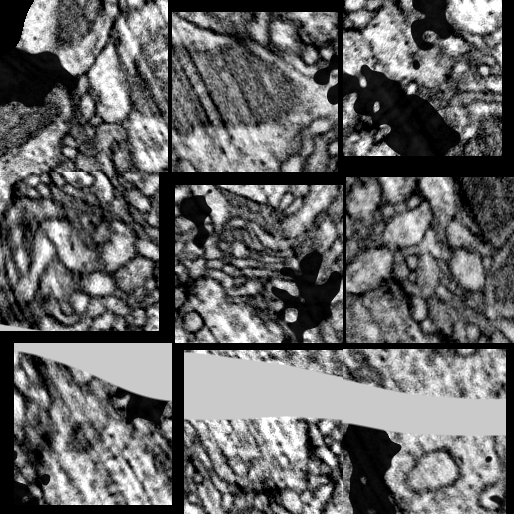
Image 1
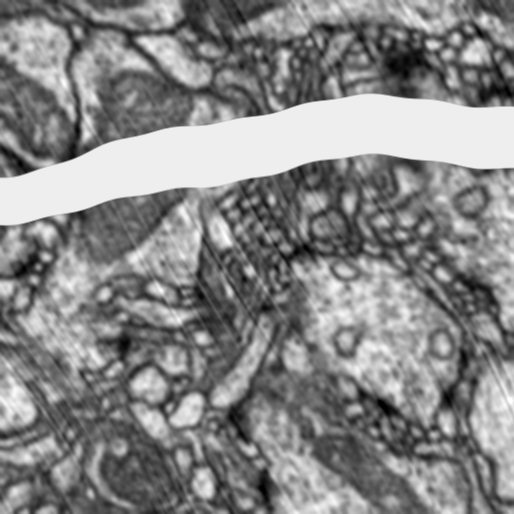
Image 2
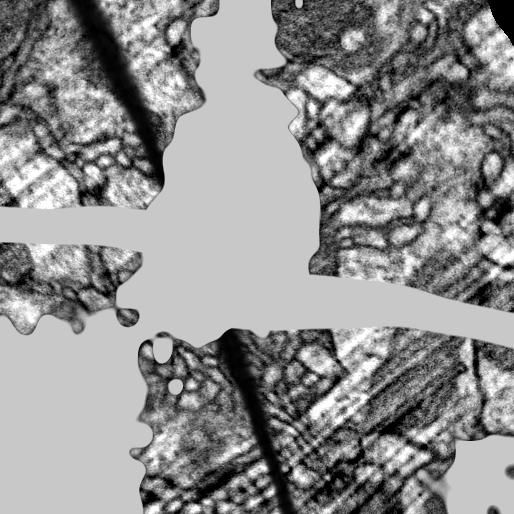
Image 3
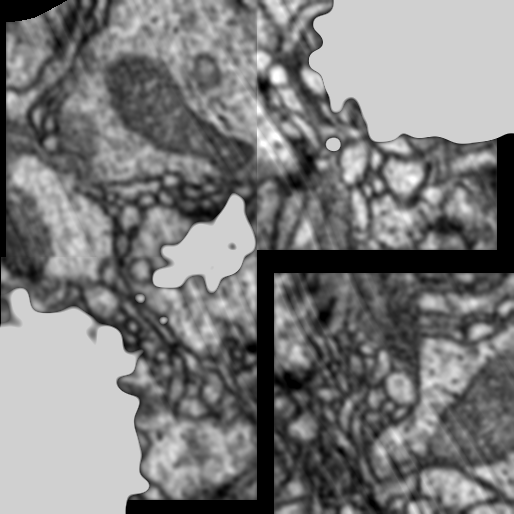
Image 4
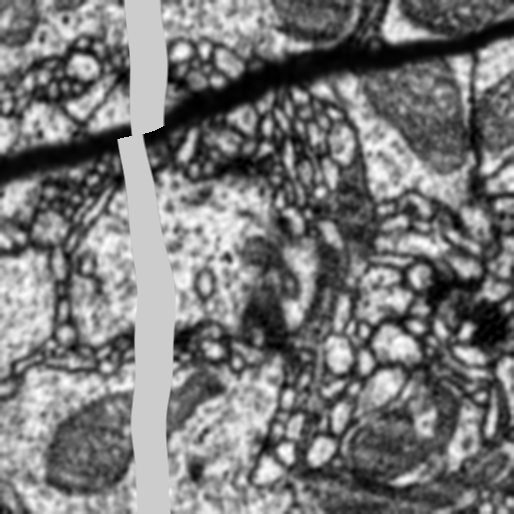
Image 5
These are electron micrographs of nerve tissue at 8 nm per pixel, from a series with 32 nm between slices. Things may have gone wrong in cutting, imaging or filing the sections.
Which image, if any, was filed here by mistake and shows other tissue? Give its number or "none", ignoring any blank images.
none

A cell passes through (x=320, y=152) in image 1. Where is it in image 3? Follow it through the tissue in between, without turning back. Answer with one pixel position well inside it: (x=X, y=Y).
(x=368, y=210)

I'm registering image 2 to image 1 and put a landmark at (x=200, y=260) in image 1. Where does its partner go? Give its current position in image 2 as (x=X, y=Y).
(x=276, y=247)

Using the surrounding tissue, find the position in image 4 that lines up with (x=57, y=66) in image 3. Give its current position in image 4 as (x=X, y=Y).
(x=98, y=101)

